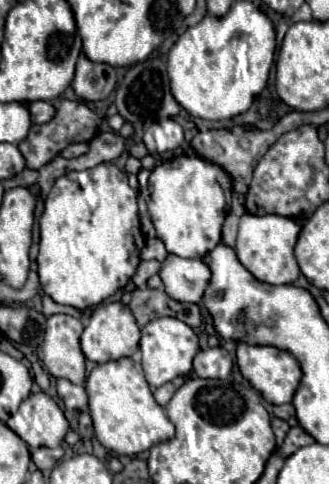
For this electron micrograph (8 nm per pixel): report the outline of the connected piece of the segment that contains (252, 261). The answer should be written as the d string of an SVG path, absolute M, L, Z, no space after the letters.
M244 214L240 218L238 240L236 240L236 256L242 266L260 282L266 284L292 284L300 276L300 268L294 258L294 246L298 240L302 226L294 218L284 218L276 214L254 216Z

